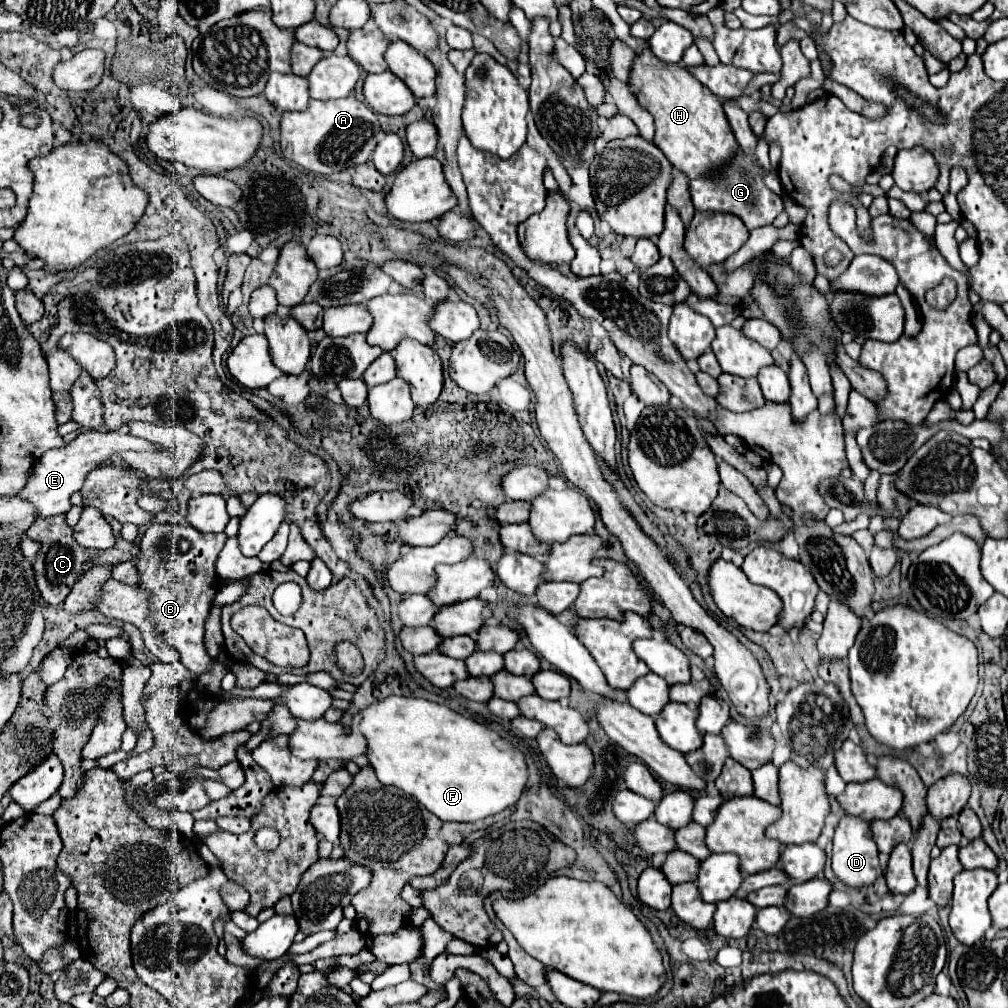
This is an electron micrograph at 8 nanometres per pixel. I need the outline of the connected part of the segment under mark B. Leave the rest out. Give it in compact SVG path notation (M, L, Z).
M152 523L146 533L142 535L140 547L138 547L138 561L136 561L136 571L138 571L138 583L140 587L148 593L148 619L152 621L154 635L162 637L166 643L174 645L178 653L182 655L182 663L186 669L190 669L196 675L202 675L208 671L210 657L204 651L202 637L204 637L204 619L212 607L214 595L220 587L220 579L214 573L214 561L220 553L220 549L226 543L224 533L200 533L190 525L174 525L174 523Z

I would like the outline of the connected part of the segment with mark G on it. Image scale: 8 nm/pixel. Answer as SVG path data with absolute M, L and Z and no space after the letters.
M742 151L736 153L732 163L728 163L716 179L694 179L690 181L690 195L696 211L710 211L710 213L732 213L738 215L744 225L752 231L762 225L770 225L776 215L784 209L782 199L772 193L762 179L758 179L758 171L764 171L758 163L750 163Z

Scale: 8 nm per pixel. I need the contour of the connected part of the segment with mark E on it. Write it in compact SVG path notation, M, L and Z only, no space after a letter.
M84 431L68 445L64 445L60 449L46 451L34 463L28 483L18 493L18 497L36 507L36 519L46 519L46 517L54 517L60 513L68 513L70 511L70 495L82 489L86 473L96 469L98 465L106 463L108 459L114 459L116 453L124 451L124 449L154 451L156 447L152 443L146 443L144 439L128 435L126 431Z

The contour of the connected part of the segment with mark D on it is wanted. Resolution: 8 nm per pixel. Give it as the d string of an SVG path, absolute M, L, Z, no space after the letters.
M844 815L834 833L834 849L832 849L832 871L846 887L868 887L880 875L882 867L878 861L878 849L874 839L870 839L870 825L862 819Z

